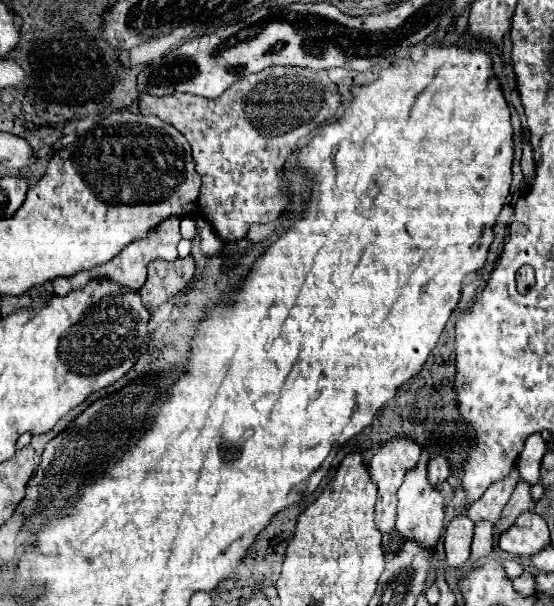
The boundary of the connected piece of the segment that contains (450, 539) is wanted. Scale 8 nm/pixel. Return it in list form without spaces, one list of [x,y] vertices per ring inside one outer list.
[[[466,514],[454,516],[454,520],[448,524],[446,536],[444,536],[446,556],[448,556],[448,564],[452,568],[460,566],[470,556],[472,536],[474,536],[474,522]]]

